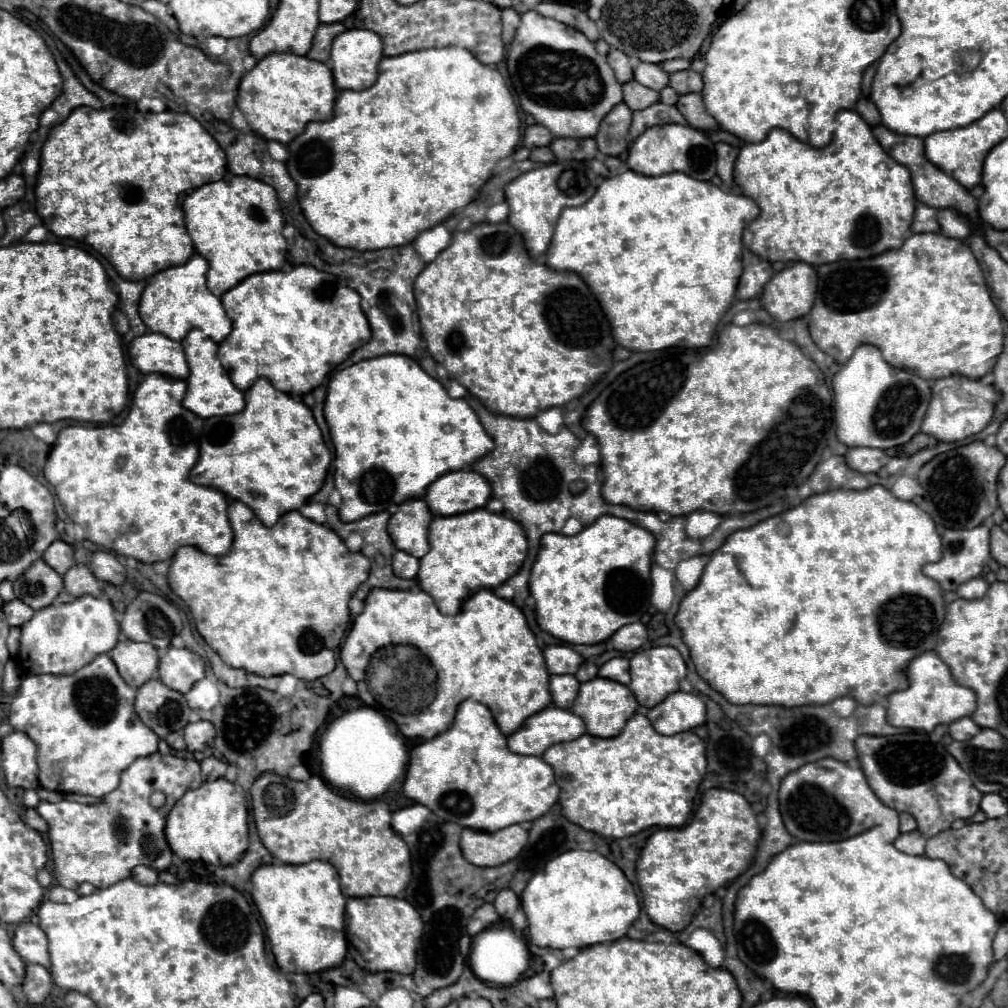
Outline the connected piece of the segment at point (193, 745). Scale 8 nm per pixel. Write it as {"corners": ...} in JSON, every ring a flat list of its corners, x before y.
{"corners":[[196,721,186,725,184,729,184,741,186,741,186,749,188,751,204,751,210,743,210,739,214,739,216,731,214,725,208,721]]}

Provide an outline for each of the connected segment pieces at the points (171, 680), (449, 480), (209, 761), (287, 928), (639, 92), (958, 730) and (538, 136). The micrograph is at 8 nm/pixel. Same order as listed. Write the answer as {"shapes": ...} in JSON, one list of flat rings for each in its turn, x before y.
{"shapes":[[[170,647,160,659,160,681,178,693,188,693,190,687,204,677,204,661,188,649]],[[450,471,438,477,426,491,424,501,434,515,458,515,480,509,492,491,488,479,476,471]],[[206,757,200,765,202,765,202,773,204,773,204,777,208,781,220,779,226,773,226,767,228,767,228,763,224,763,224,761,216,759,216,757]],[[310,861,304,865,270,863,260,865,250,879,252,901,266,925,276,963,286,973,318,973,336,967,346,955,344,905,340,877,328,861]],[[628,81,622,85,622,91,624,91,624,103,632,109,632,111,638,111,638,109,646,109,650,105,654,105,658,99,660,99,660,93,654,91,654,89,648,89,644,85,640,85,638,81]],[[964,717,964,719,958,719,950,725,950,735,952,739,956,741,966,741,970,737,974,737,974,733,978,733,980,727,970,719,970,717]],[[532,125,524,133,524,147,528,147,528,149,548,145,550,141,552,141,552,133,542,125]]]}

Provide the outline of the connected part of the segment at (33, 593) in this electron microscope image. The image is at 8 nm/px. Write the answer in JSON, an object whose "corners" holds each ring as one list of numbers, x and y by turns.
{"corners":[[42,559,34,561,26,573,14,581,14,593,34,611,48,607,62,591,62,577]]}

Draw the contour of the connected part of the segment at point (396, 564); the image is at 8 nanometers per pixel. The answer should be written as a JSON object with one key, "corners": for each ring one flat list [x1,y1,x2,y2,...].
{"corners":[[396,551,392,557,392,569,394,569,394,575,402,579,414,579,418,573,418,559,404,551]]}

